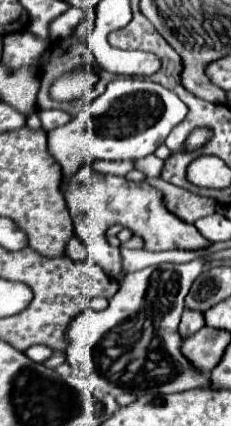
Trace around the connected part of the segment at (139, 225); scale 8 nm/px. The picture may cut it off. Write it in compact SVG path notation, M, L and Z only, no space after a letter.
M83 164L77 174L69 176L63 184L63 196L73 220L75 234L85 244L89 256L105 268L109 276L117 276L121 266L115 266L113 248L105 240L105 232L113 224L121 224L129 228L135 236L145 242L145 250L161 252L161 250L201 250L209 246L193 224L183 222L175 214L165 208L165 200L161 190L153 188L147 182L131 182L121 176L99 176L89 164Z

